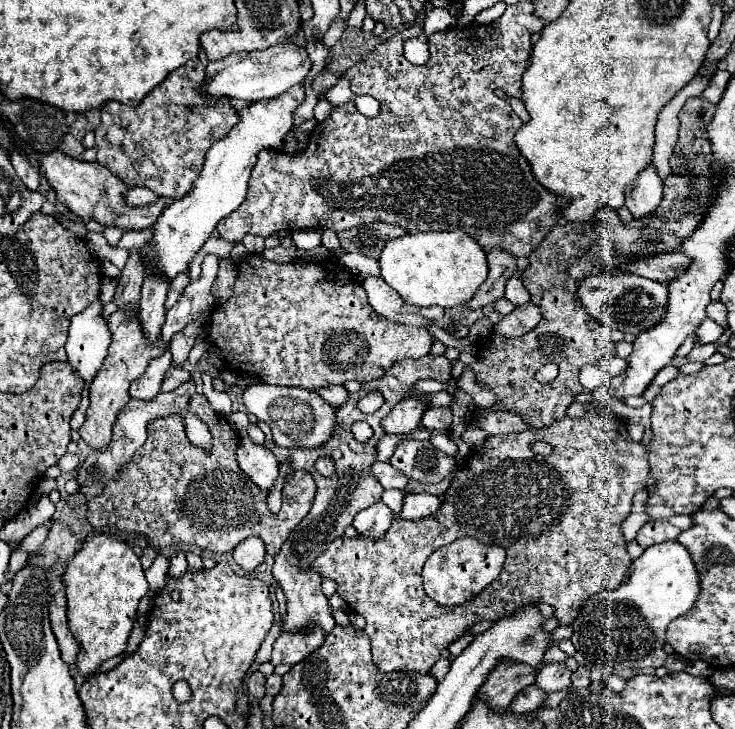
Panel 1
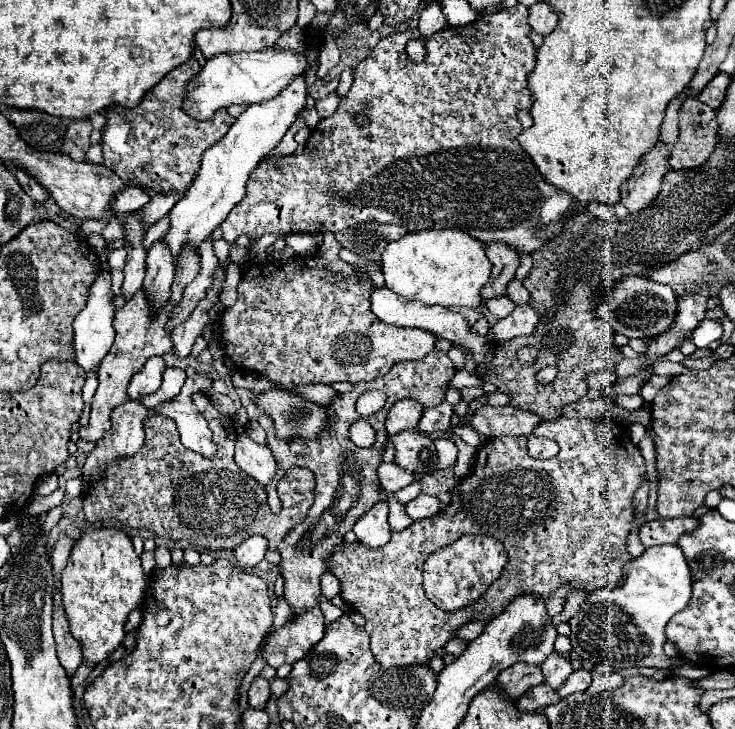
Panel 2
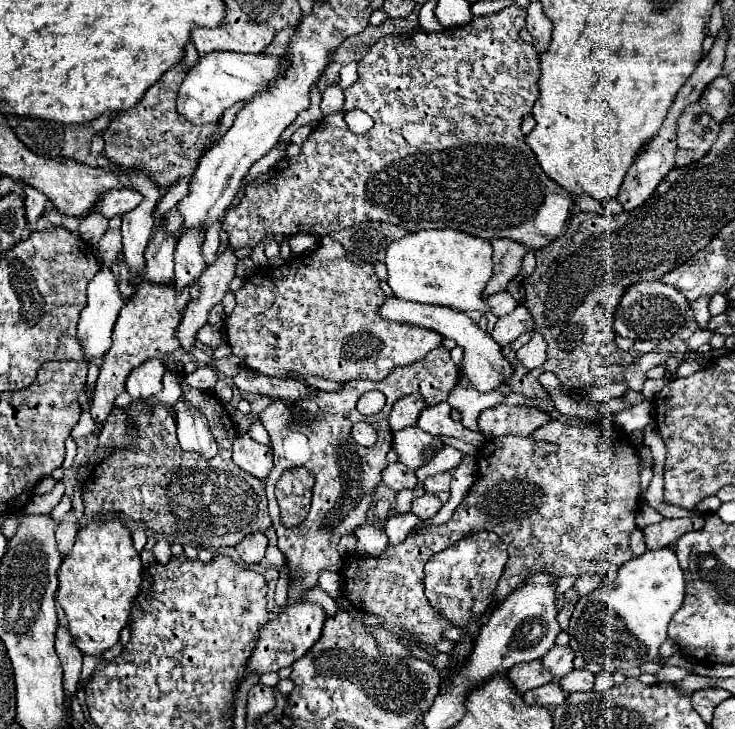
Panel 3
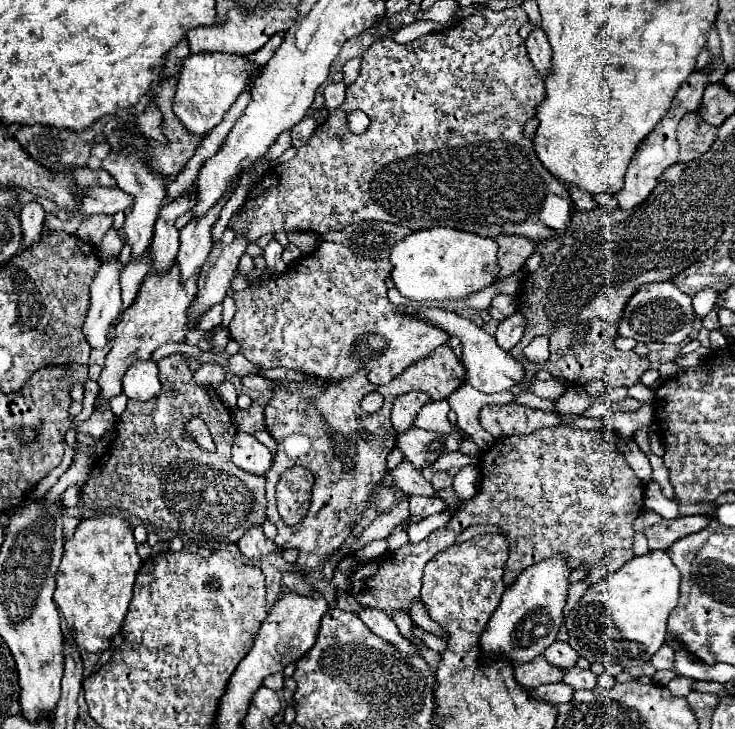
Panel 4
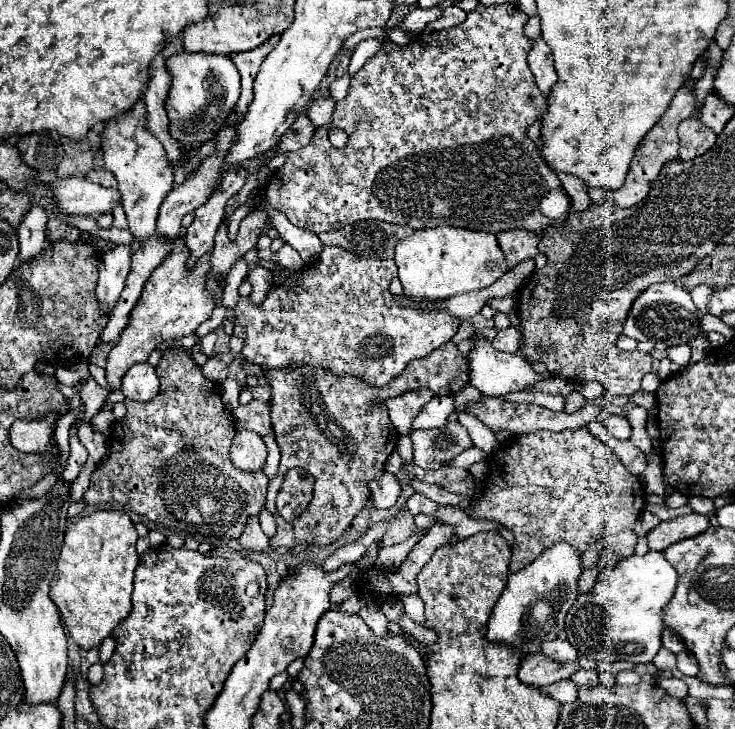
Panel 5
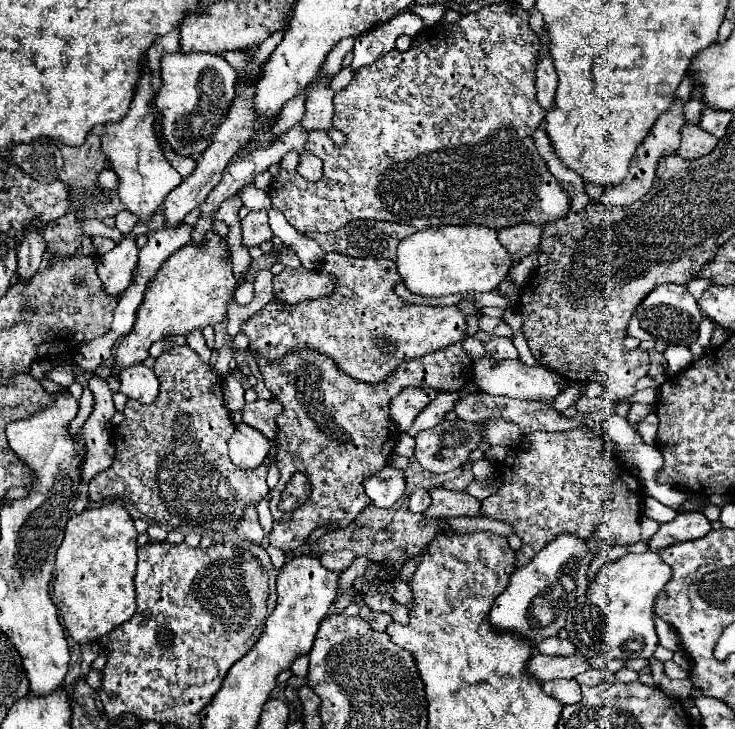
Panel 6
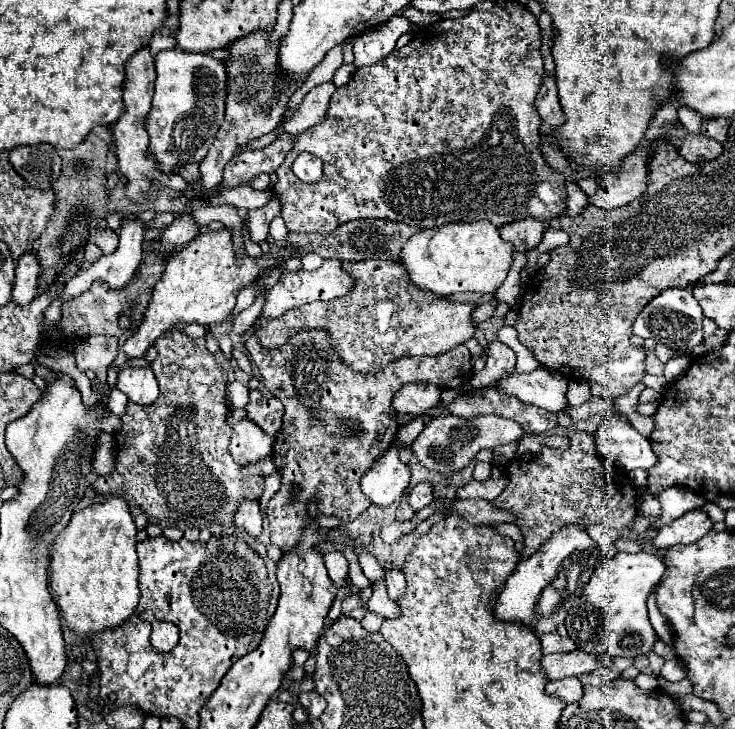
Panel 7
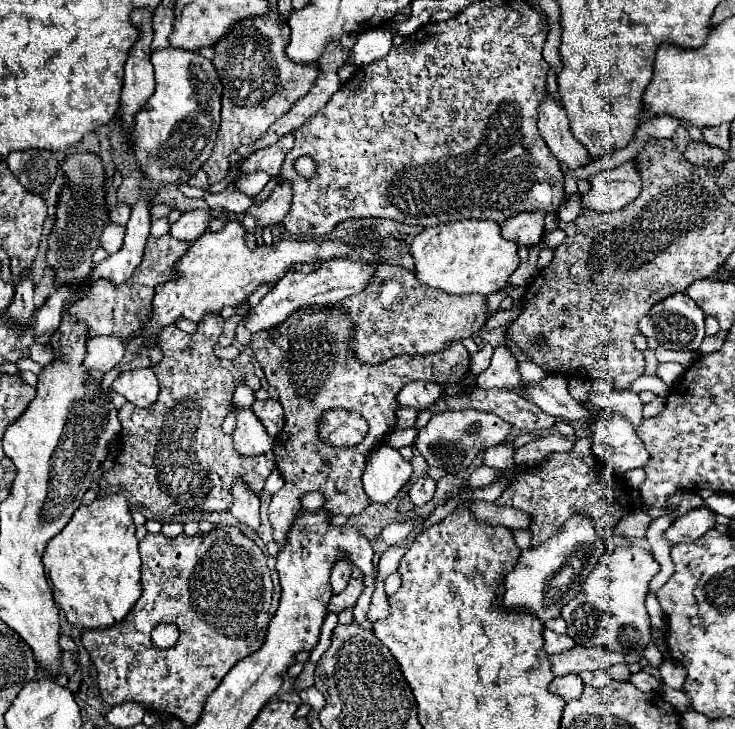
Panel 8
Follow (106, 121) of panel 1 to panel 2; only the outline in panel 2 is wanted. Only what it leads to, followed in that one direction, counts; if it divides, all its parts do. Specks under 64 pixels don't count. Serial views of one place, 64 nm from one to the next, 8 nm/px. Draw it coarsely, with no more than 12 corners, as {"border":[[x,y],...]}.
{"border":[[196,58],[168,72],[136,108],[128,124],[130,154],[104,144],[104,166],[126,186],[184,192],[204,150],[228,132],[180,112]]}

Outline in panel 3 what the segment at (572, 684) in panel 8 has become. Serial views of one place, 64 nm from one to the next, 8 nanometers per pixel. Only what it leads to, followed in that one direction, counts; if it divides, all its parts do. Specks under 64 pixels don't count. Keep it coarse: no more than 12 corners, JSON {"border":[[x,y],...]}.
{"border":[[560,684],[524,692],[524,702],[540,706],[564,704],[568,692]]}

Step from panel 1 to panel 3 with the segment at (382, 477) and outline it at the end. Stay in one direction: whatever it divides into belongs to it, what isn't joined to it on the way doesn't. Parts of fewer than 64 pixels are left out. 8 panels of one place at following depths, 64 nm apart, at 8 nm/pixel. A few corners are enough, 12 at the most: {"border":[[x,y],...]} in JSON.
{"border":[[388,464],[382,480],[394,490],[418,486],[414,470]]}

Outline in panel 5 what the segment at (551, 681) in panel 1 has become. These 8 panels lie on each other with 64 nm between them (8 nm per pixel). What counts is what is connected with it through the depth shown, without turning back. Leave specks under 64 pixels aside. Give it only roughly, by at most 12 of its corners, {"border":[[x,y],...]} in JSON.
{"border":[[548,640],[542,654],[556,662],[578,658],[568,640]]}

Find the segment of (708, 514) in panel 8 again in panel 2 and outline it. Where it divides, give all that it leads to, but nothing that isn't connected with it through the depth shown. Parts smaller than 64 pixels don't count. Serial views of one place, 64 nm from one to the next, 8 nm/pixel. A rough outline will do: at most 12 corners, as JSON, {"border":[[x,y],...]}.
{"border":[[660,518],[640,526],[646,548],[676,544],[696,518]]}

